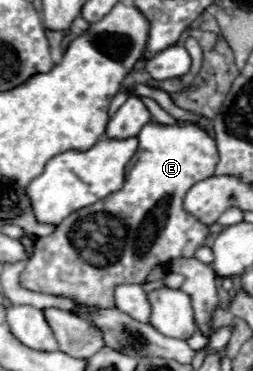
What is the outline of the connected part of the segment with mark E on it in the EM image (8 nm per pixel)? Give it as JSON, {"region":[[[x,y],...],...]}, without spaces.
{"region":[[[148,123],[142,127],[142,131],[138,133],[138,151],[134,155],[134,159],[130,161],[128,165],[128,171],[126,171],[126,181],[124,181],[124,187],[116,193],[110,193],[108,197],[84,207],[84,209],[78,209],[76,213],[70,213],[60,225],[56,225],[54,233],[48,235],[48,237],[38,237],[36,239],[36,247],[34,247],[34,253],[30,257],[30,261],[26,263],[22,275],[20,275],[20,285],[30,289],[30,291],[40,291],[40,293],[50,293],[50,295],[60,295],[60,297],[68,297],[68,299],[74,299],[78,303],[84,303],[84,305],[92,305],[92,307],[102,307],[102,309],[108,309],[108,307],[114,307],[114,289],[116,285],[124,285],[124,283],[142,283],[146,279],[146,275],[158,267],[158,265],[168,265],[168,261],[176,259],[176,257],[192,257],[196,253],[198,247],[204,245],[206,237],[208,237],[208,227],[202,223],[202,221],[196,221],[196,217],[192,217],[184,207],[182,207],[182,201],[184,201],[184,195],[186,191],[198,183],[200,179],[206,179],[214,173],[216,169],[216,163],[218,163],[218,149],[216,149],[216,141],[202,129],[198,129],[196,125],[192,123],[176,123],[176,125],[160,125],[160,123]]]}

